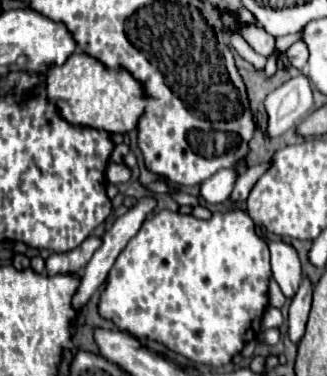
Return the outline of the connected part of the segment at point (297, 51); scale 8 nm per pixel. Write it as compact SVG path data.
M299 40L299 42L295 42L293 46L289 46L289 50L287 50L287 54L285 54L285 60L287 60L287 64L291 64L293 68L303 68L305 66L305 62L307 62L307 56L309 56L309 52L305 50L305 44Z

